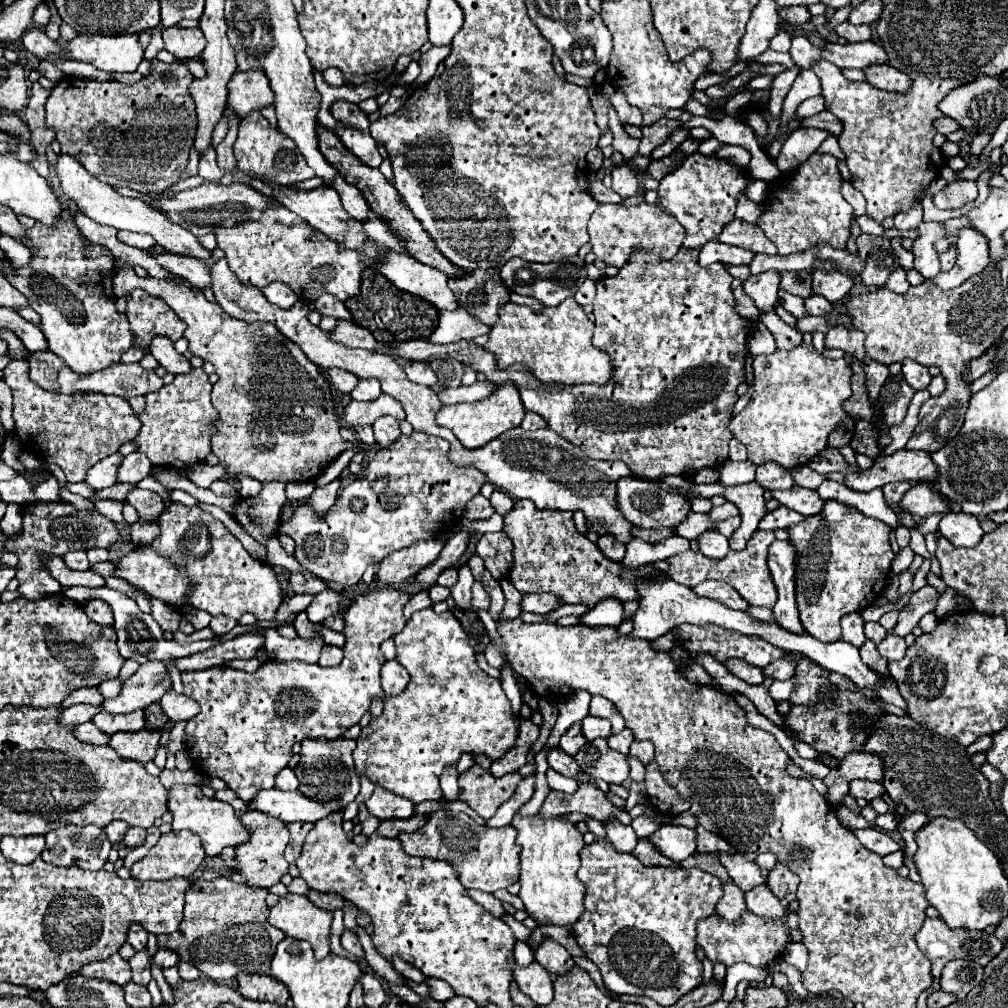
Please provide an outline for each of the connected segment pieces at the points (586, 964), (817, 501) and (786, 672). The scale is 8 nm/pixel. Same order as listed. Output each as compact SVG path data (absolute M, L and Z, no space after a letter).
M573 956L573 962L577 964L577 966L581 966L583 970L587 970L589 974L591 974L591 978L595 980L595 984L603 990L603 980L601 980L601 974L599 974L599 970L597 970L597 966L591 962L591 960L587 960L587 958L577 958L577 956Z
M801 486L785 490L785 492L773 490L771 491L771 496L775 500L779 500L779 504L797 510L803 516L815 516L815 514L819 514L823 510L823 504L825 504L815 490L807 490L807 488L801 488Z
M781 656L777 662L763 668L763 672L765 672L765 676L777 678L777 680L787 680L787 678L791 678L795 674L795 666L797 666L797 660Z

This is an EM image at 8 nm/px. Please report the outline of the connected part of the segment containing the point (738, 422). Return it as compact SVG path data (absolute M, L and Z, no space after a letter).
M799 344L791 350L775 350L769 356L753 356L753 394L749 398L749 404L745 410L731 418L729 430L737 440L741 440L747 446L749 460L759 466L765 462L777 462L785 470L793 470L799 464L807 464L811 456L821 452L827 446L829 434L847 418L857 420L855 416L847 414L843 410L843 402L851 398L851 366L845 358L829 360L823 354L819 354L813 346Z

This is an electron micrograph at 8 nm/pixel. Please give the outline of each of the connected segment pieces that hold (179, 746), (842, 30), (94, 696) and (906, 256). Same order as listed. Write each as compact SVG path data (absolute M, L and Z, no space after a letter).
M187 722L175 724L175 726L171 728L169 742L167 742L167 750L169 750L169 754L173 754L173 756L175 756L177 752L185 750L185 724L187 724Z
M841 22L835 26L837 36L845 38L847 42L863 42L871 40L871 28L869 26L855 26L851 22Z
M79 688L77 692L71 692L69 696L65 696L61 706L63 708L69 708L73 704L93 704L93 706L97 706L101 702L103 700L101 700L101 694L97 692L97 688Z
M893 238L893 240L891 240L891 246L893 246L893 250L895 250L895 254L897 254L899 262L901 262L901 266L903 266L905 270L911 270L911 268L913 268L913 252L909 252L909 250L905 250L905 248L901 246L901 238Z

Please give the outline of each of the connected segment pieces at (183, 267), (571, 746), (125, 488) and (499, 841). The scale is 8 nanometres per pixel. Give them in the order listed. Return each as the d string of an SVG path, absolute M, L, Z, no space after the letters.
M151 248L147 250L147 254L151 254L153 258L157 258L157 264L161 268L165 268L167 272L171 272L175 276L181 276L185 280L189 280L197 288L207 288L209 286L209 264L213 260L225 257L224 252L219 248L213 250L213 258L207 264L190 256L173 256L169 252L161 252L159 254L159 252L151 250Z
M575 722L571 728L567 728L567 732L561 736L561 742L559 742L559 748L563 752L567 752L569 756L575 756L579 752L579 748L585 744L585 736L581 732L581 722Z
M115 484L115 486L107 488L107 490L99 490L97 496L99 498L107 498L107 500L121 500L123 502L127 498L127 494L131 490L135 490L135 488L137 488L135 484Z
M433 812L423 828L409 836L399 836L409 856L445 860L459 870L459 880L465 888L475 888L493 894L499 888L509 888L519 878L519 846L515 844L515 828L487 828L471 820L467 814Z

